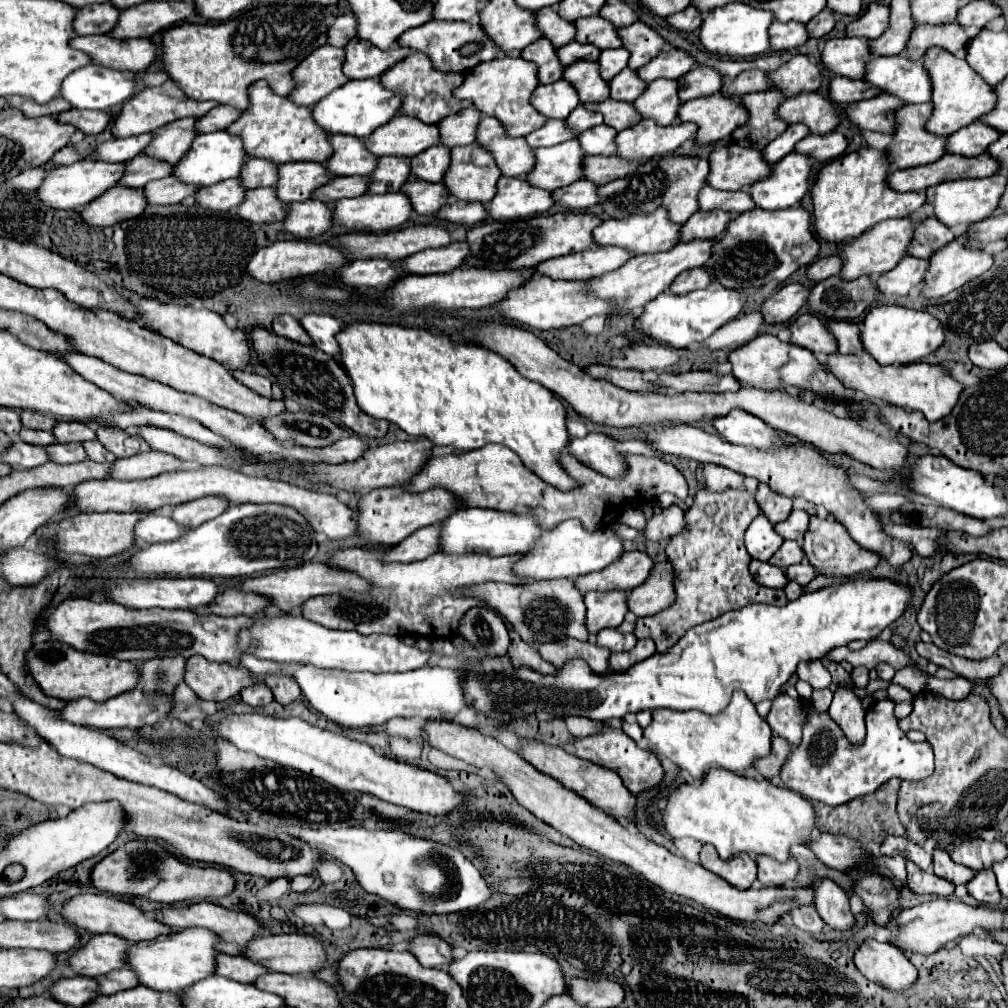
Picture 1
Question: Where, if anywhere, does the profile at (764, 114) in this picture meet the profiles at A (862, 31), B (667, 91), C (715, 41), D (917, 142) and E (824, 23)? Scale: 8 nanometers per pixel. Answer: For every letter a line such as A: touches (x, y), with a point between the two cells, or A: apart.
A: apart
B: apart
C: apart
D: apart
E: apart

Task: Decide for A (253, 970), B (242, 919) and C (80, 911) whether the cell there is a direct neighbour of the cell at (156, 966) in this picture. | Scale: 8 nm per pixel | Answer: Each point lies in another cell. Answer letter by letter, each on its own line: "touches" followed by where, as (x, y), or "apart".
A: touches (215, 963)
B: touches (207, 929)
C: touches (152, 939)

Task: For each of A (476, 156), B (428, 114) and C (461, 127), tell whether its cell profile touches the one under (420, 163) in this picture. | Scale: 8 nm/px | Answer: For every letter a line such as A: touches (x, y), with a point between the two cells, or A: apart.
A: touches (448, 165)
B: apart
C: touches (444, 145)

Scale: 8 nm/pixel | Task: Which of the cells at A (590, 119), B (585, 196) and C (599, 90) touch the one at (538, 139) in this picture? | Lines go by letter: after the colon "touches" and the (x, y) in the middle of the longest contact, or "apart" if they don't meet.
A: touches (569, 128)
B: apart
C: apart

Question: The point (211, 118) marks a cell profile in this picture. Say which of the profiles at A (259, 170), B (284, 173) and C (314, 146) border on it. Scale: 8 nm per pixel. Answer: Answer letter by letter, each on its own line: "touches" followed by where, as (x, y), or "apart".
A: apart
B: apart
C: touches (233, 121)

